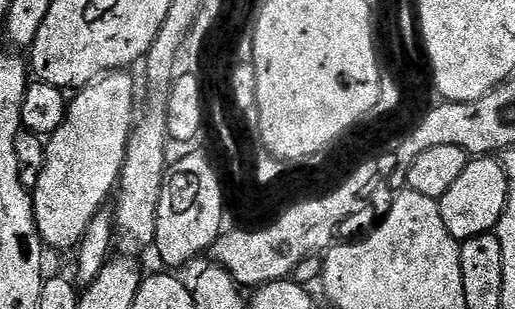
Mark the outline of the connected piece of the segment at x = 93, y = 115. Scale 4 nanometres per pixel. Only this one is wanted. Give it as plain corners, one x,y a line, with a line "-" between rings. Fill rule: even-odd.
111,72
79,89
69,103
64,124
55,134
49,135
46,142
46,163
40,172
38,185
32,190
38,234
49,249
51,246
54,250
73,251
88,232
88,226
92,224
98,211
109,203
106,202
109,198
111,201
119,185
130,132
136,125
134,82
128,75
126,72

